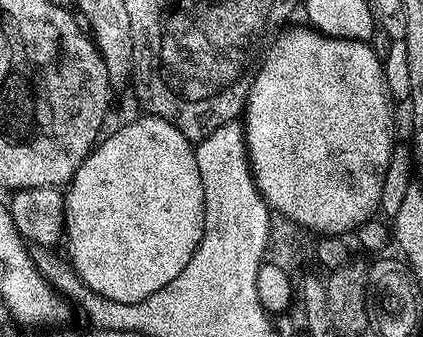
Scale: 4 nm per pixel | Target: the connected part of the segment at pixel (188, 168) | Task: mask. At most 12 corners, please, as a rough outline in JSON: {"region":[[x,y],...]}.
{"region":[[142,119],[67,187],[67,255],[138,303],[205,236],[194,144]]}

